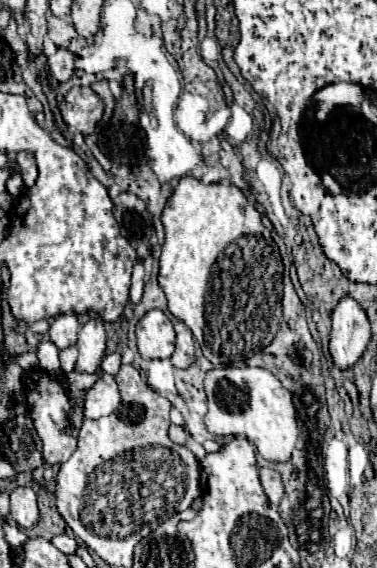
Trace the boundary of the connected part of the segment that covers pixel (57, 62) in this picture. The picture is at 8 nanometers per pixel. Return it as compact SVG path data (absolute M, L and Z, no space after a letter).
M58 49L54 55L48 57L50 63L50 73L52 77L58 79L58 83L64 83L70 79L70 75L74 73L74 55L66 49Z

